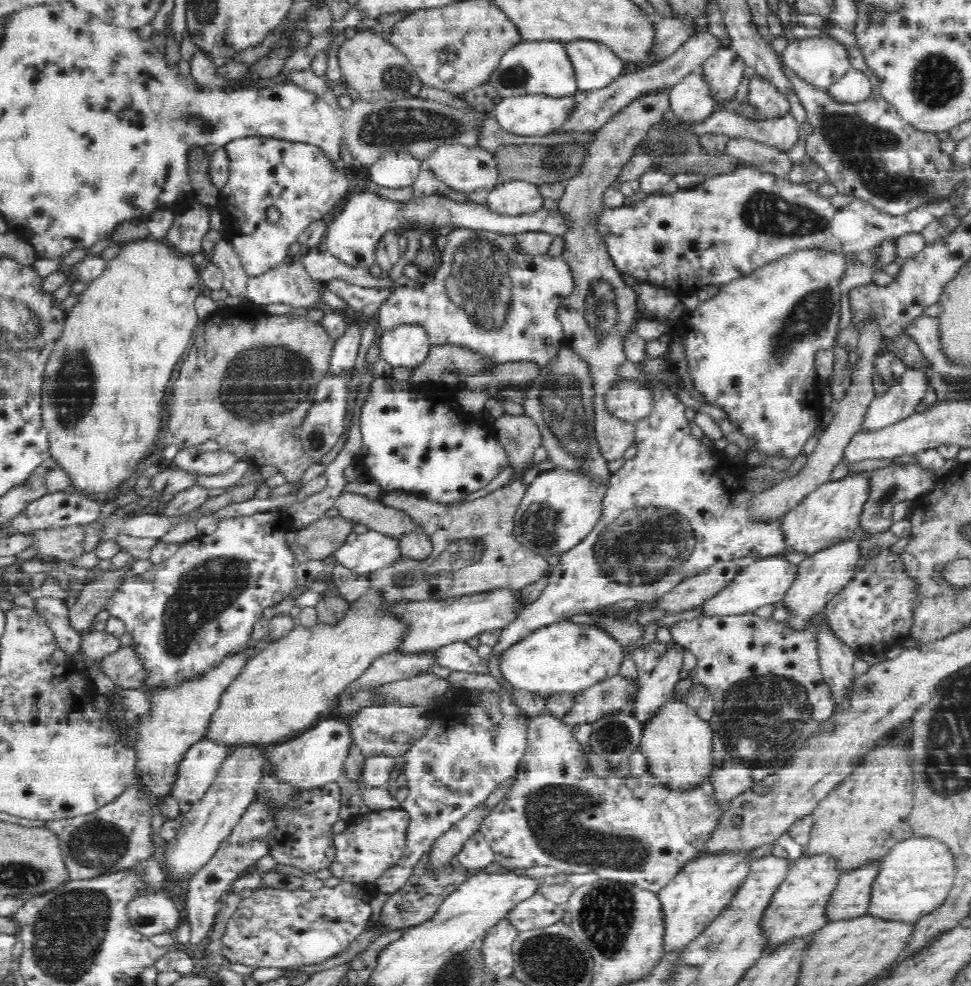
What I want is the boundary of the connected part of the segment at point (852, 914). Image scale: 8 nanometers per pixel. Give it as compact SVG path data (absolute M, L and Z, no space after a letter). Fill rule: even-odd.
M874 863L841 876L826 909L828 923L857 919L866 915L870 892L878 870L879 864Z

